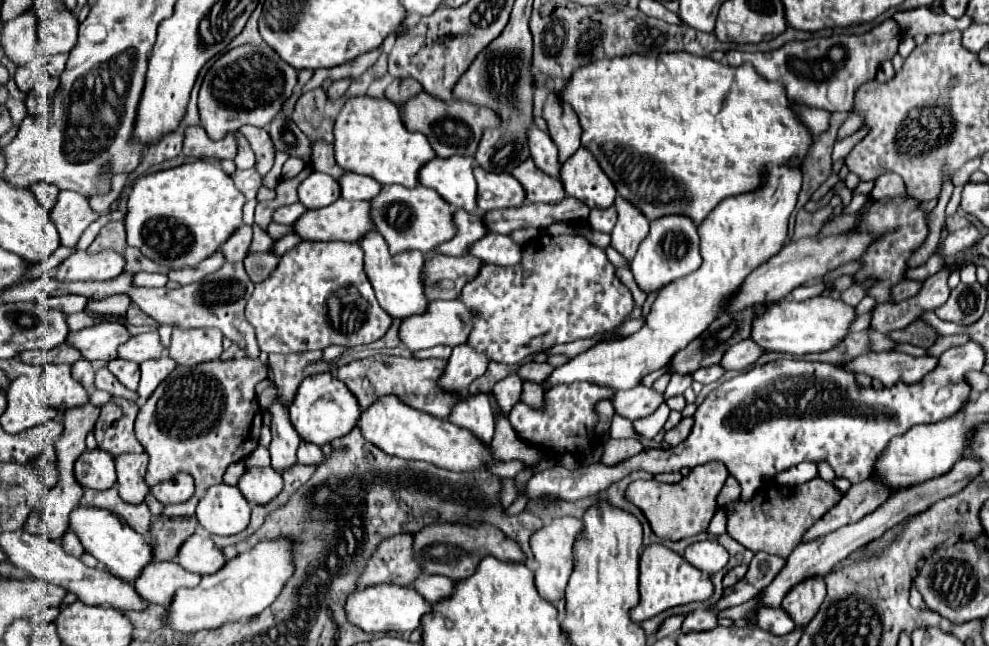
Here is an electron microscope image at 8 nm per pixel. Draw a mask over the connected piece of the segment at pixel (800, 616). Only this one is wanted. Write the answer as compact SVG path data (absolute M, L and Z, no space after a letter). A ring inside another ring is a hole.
M806 579L798 583L782 601L782 609L796 621L796 627L806 627L816 615L826 597L826 585L822 579Z

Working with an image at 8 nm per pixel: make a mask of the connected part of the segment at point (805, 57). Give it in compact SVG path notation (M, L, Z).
M886 19L864 35L830 35L826 39L790 41L784 47L770 53L728 51L726 59L734 67L742 63L752 63L762 77L784 83L788 99L792 103L826 109L830 113L832 111L850 113L854 107L854 93L858 91L860 85L876 77L876 71L884 61L896 55L898 41L900 41L898 23L894 19Z

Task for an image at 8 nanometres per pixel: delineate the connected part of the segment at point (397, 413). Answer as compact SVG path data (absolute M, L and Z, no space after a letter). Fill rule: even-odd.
M394 395L380 397L366 411L362 411L362 417L358 419L358 429L362 431L362 437L366 441L382 449L386 455L412 461L426 461L450 471L480 469L484 467L486 457L492 459L490 447L476 439L468 429L462 429L458 425L452 425L450 421L442 421L434 415L412 409Z

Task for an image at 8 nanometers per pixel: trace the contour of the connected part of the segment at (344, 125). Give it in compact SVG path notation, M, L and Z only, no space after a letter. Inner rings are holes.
M350 97L346 99L342 111L336 117L334 123L334 159L344 171L360 173L360 175L370 175L382 185L404 185L404 187L416 187L418 183L418 169L434 157L434 151L426 137L422 133L410 133L400 117L398 107L388 101L386 97L372 99L372 97Z

